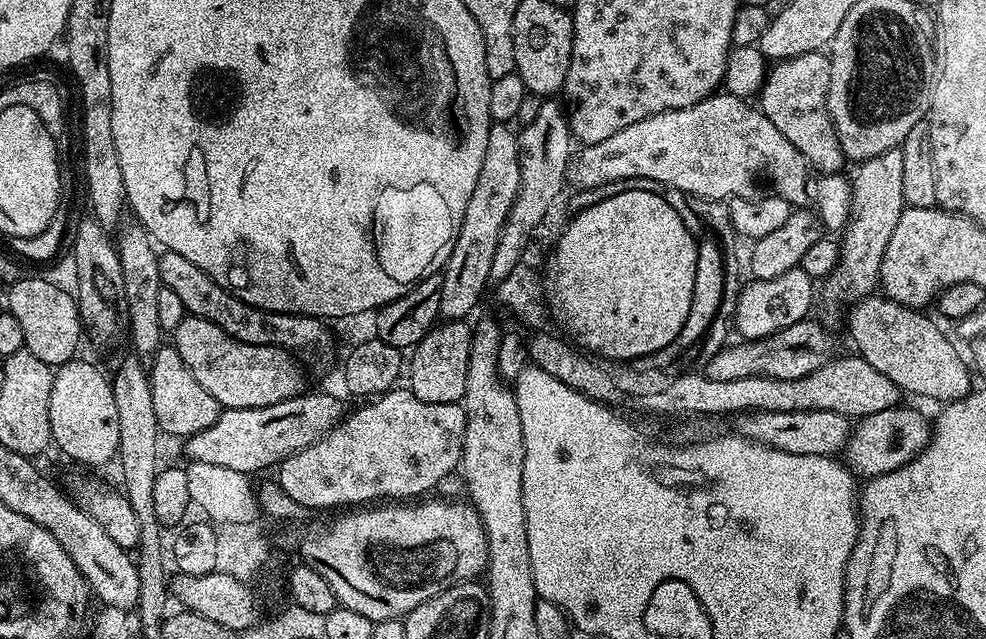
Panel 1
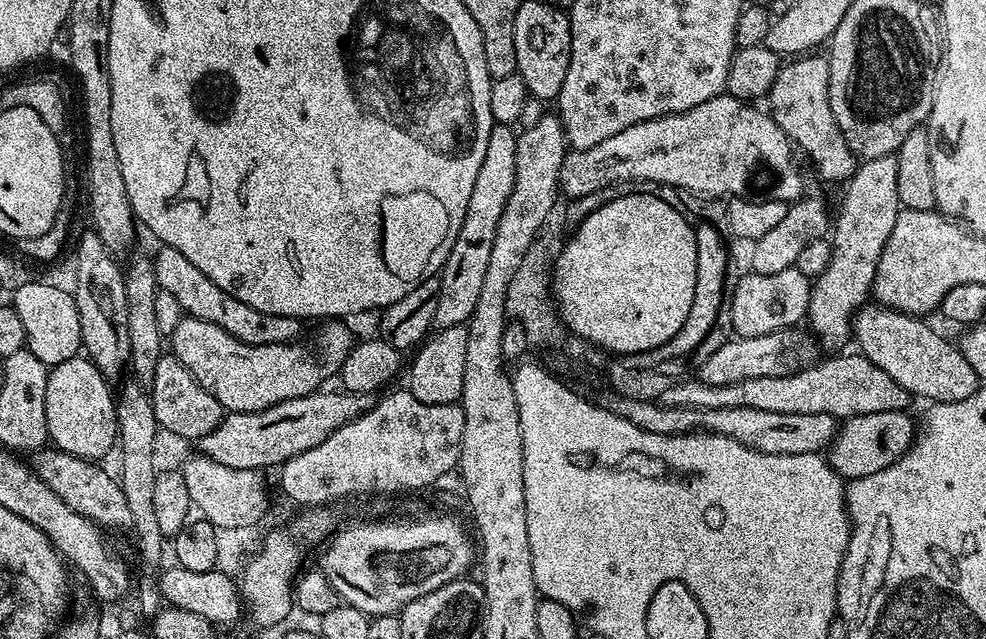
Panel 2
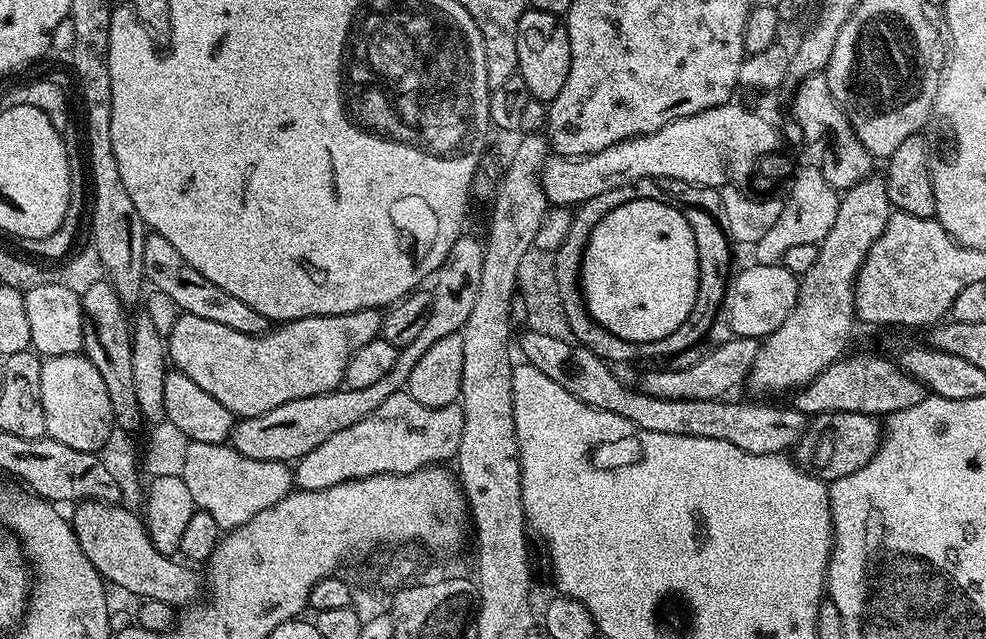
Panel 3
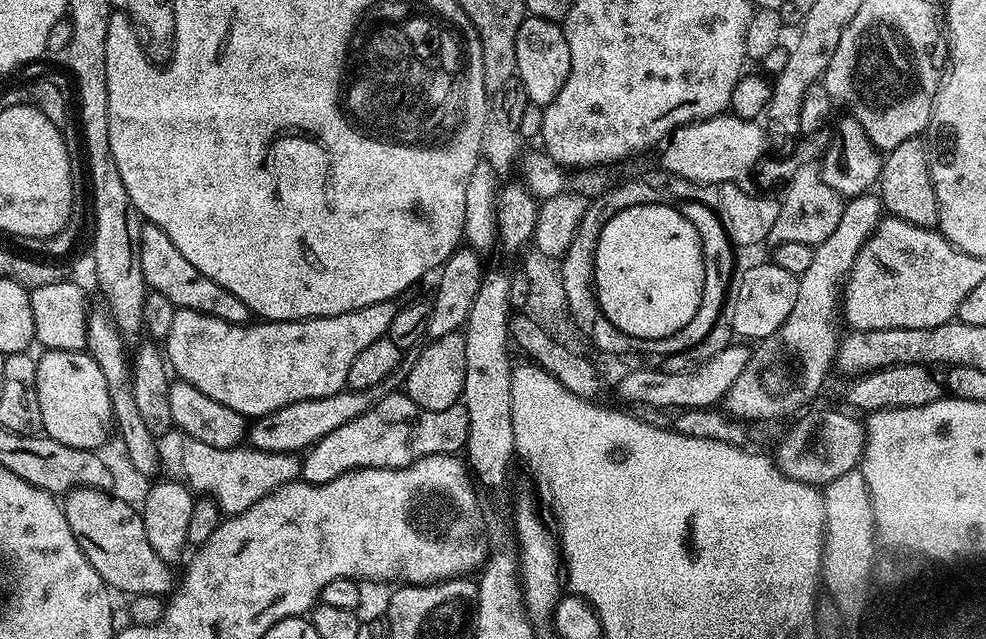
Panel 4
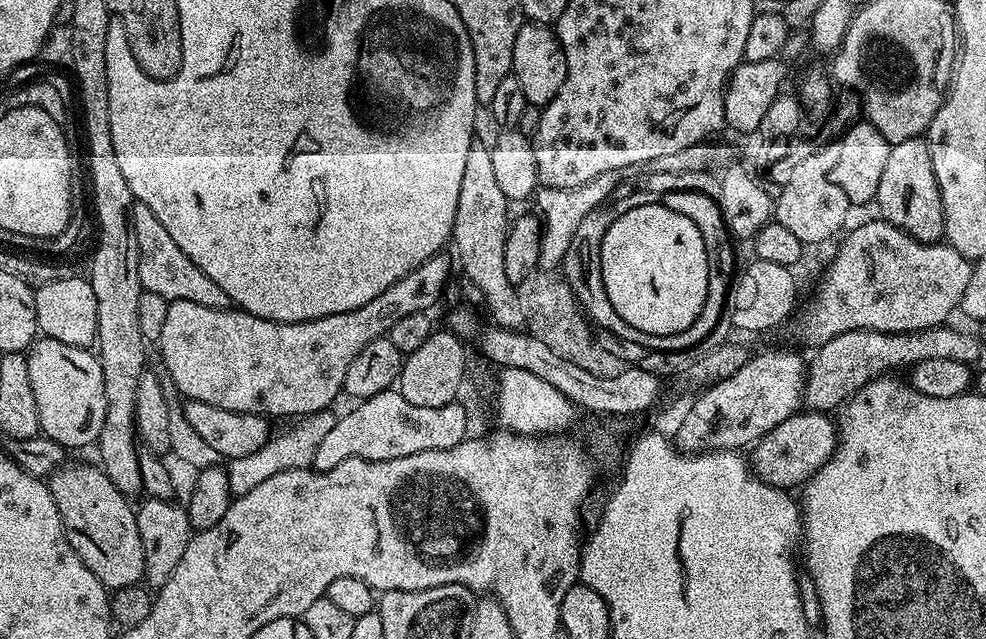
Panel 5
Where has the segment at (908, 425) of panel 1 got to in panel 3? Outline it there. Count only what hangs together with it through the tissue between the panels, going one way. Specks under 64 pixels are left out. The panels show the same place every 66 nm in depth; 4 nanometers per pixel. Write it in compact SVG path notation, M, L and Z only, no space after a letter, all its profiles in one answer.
M821 412L815 417L814 423L816 428L809 427L800 437L799 459L808 460L816 452L814 472L825 482L846 478L854 474L854 470L862 470L862 466L869 464L873 454L880 449L882 428L875 416L857 412Z

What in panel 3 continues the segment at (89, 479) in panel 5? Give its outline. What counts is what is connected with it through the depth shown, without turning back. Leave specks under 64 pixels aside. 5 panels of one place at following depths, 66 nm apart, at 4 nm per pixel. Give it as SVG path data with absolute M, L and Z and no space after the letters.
M81 500L75 505L76 508L70 512L70 523L74 534L78 538L78 546L82 546L82 554L90 558L90 562L100 571L109 585L117 584L124 592L132 596L140 596L144 600L157 600L166 602L173 606L187 606L197 599L196 591L202 588L202 580L191 572L187 563L179 559L162 554L154 546L154 542L148 537L148 529L145 521L139 515L137 517L128 506L121 506L116 502L105 502L102 500Z

